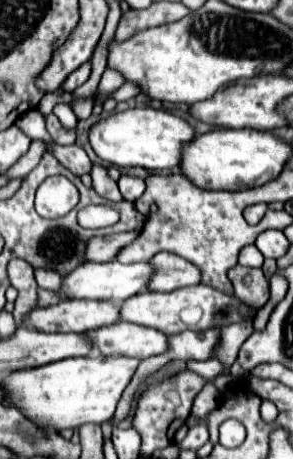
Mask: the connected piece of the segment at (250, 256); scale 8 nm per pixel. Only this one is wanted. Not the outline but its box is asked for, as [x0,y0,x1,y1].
[239,244,263,268]

